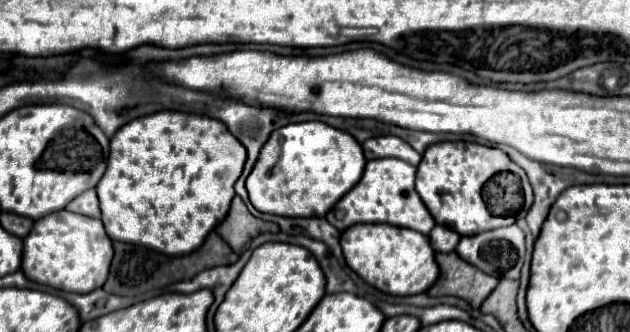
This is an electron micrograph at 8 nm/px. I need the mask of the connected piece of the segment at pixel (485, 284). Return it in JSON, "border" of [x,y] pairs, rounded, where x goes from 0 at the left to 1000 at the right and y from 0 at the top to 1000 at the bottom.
{"border":[[[725,759],[694,765],[690,783],[697,795],[697,837],[678,873],[681,892],[719,886],[738,898],[751,928],[760,928],[792,849],[789,837],[741,795],[735,777],[725,771]]]}

